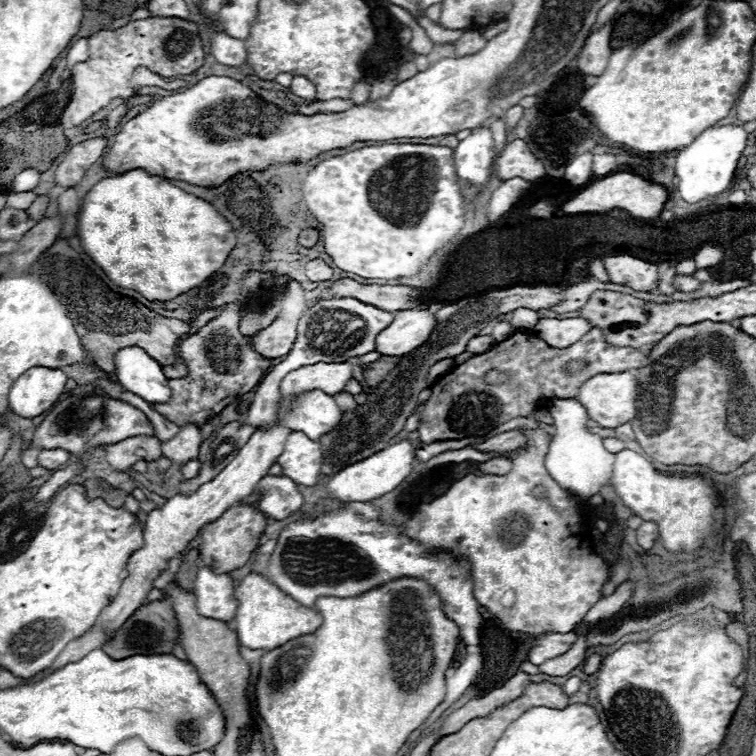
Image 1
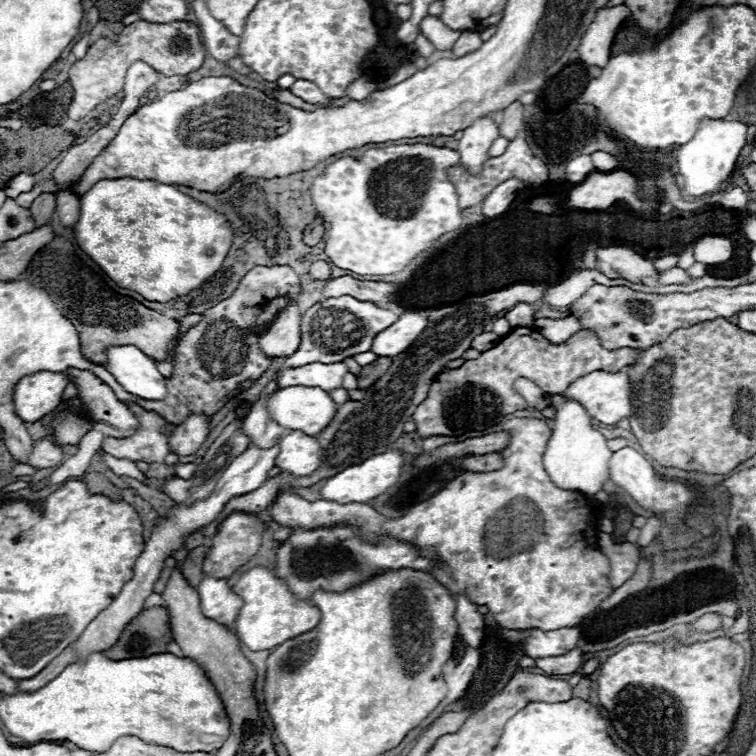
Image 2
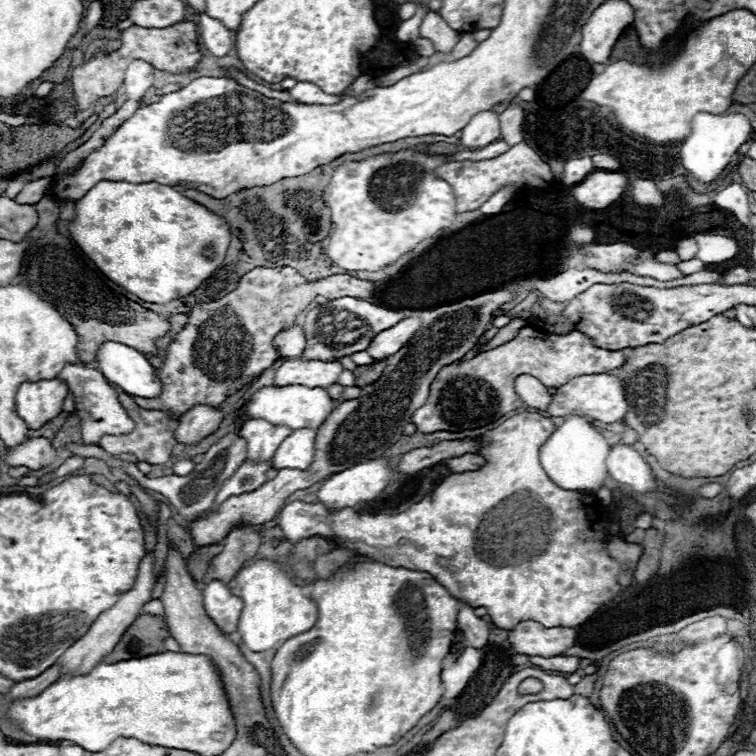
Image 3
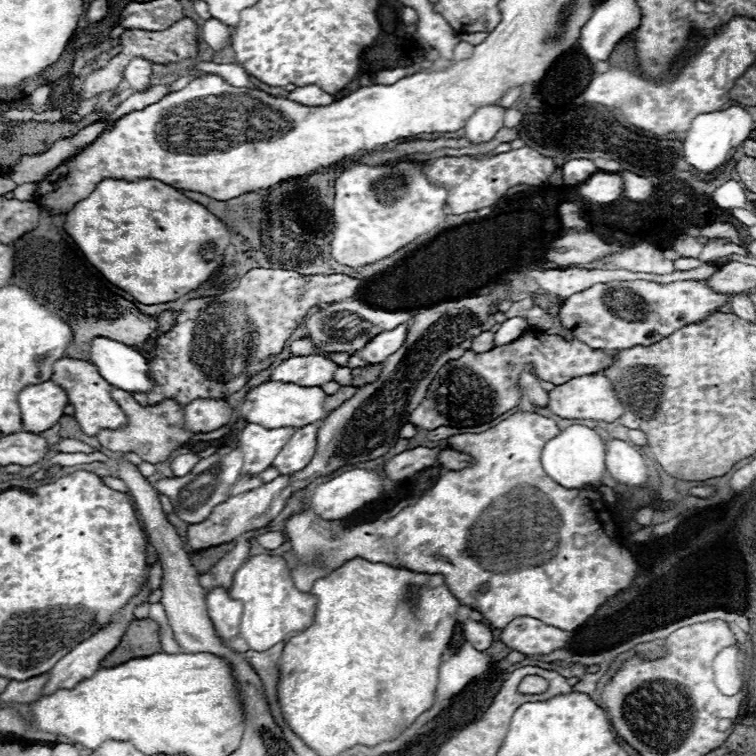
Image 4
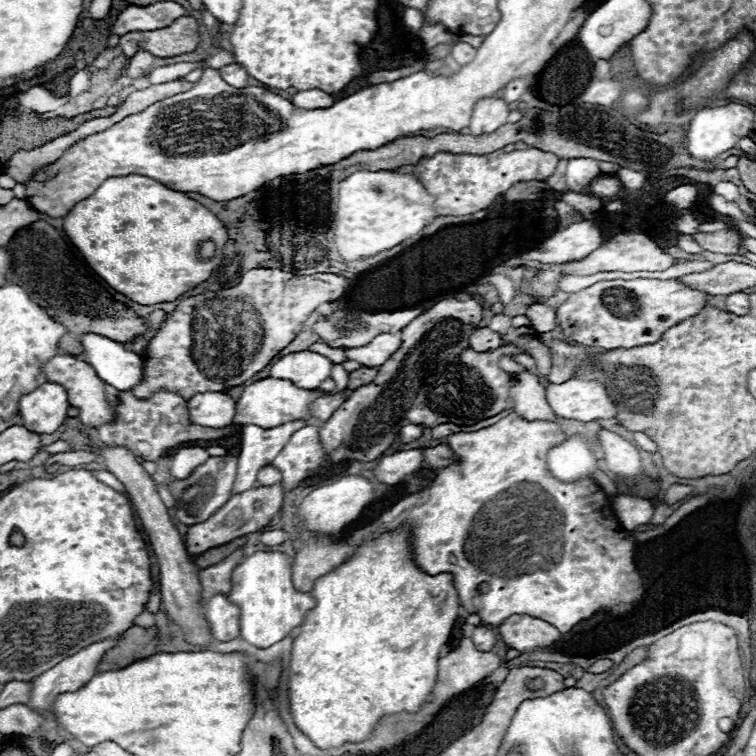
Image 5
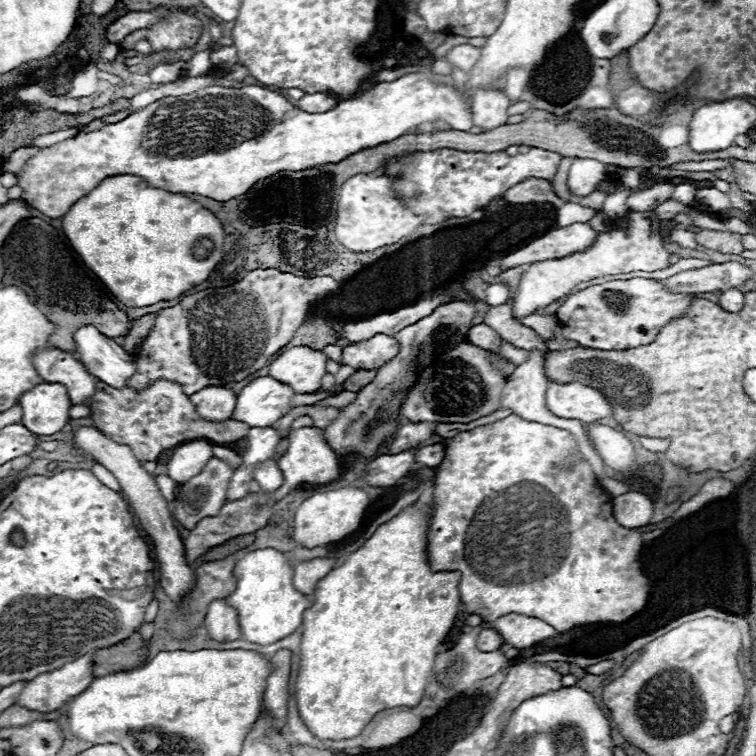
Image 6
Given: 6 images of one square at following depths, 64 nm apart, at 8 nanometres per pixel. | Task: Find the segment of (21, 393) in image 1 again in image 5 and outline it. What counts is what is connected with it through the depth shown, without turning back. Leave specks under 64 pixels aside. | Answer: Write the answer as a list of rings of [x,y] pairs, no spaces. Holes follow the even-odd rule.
[[[46,382],[20,398],[18,408],[22,414],[22,426],[36,434],[52,434],[68,418],[68,406],[66,388]]]

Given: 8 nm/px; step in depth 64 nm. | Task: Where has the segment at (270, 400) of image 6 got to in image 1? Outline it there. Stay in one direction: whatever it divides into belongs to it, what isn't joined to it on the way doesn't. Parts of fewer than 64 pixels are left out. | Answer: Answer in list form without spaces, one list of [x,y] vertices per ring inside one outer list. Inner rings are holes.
[[[310,390],[290,402],[290,410],[282,416],[282,424],[294,432],[304,432],[312,440],[318,440],[340,422],[340,416],[342,410],[330,394]]]

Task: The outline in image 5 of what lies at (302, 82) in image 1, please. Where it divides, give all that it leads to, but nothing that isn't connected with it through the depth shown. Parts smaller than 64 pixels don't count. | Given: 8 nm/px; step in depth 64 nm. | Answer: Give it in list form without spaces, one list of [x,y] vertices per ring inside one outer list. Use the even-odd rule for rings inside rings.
[[[300,90],[292,98],[292,102],[304,110],[318,110],[318,108],[330,108],[336,100],[332,98],[332,94],[326,94],[322,90]]]

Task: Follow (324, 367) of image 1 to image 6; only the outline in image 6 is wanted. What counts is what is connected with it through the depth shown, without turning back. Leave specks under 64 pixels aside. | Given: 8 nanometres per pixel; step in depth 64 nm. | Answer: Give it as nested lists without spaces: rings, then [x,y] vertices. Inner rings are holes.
[[[294,346],[284,350],[270,362],[270,376],[288,384],[296,394],[314,392],[326,374],[326,354],[308,346]]]

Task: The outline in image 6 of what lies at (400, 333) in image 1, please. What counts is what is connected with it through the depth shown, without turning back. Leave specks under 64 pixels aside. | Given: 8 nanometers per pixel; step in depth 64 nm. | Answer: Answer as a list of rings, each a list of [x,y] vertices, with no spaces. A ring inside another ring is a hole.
[[[376,334],[370,340],[342,348],[340,364],[360,368],[380,368],[398,352],[398,342],[388,334]]]

